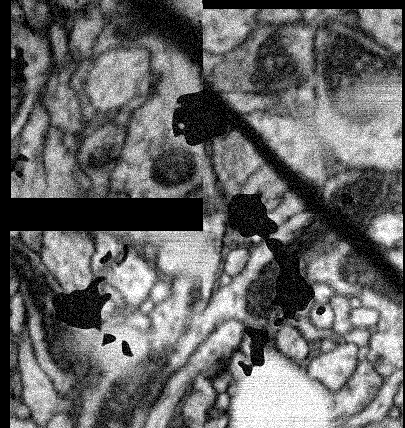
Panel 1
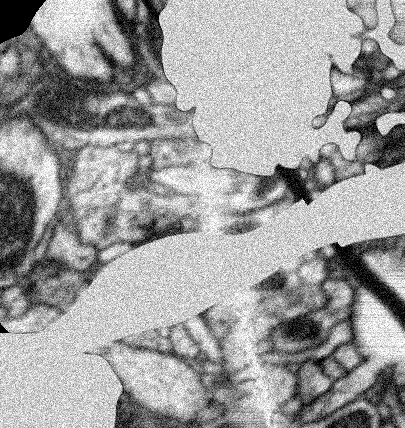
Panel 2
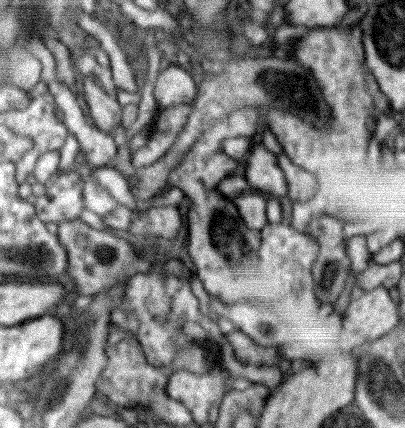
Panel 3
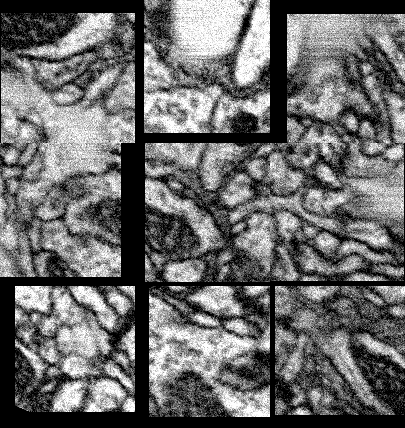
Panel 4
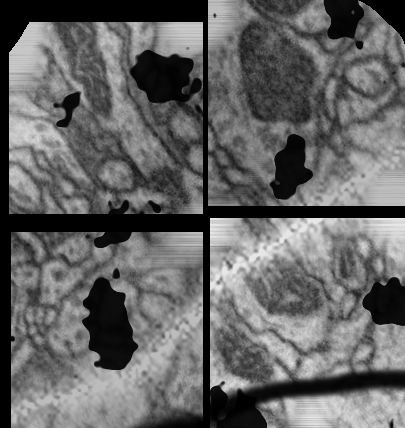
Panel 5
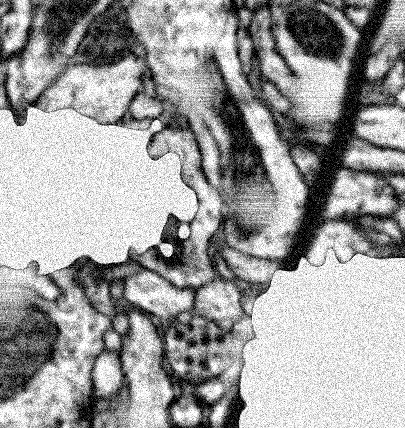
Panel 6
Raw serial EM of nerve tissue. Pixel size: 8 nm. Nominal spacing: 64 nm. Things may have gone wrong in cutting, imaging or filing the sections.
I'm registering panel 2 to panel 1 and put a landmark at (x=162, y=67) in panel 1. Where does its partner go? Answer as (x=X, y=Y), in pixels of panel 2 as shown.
(x=238, y=381)

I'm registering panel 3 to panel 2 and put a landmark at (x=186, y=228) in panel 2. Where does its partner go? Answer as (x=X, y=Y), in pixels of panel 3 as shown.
(x=230, y=326)

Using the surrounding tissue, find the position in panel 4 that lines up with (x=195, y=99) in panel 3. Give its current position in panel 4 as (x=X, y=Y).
(x=298, y=291)

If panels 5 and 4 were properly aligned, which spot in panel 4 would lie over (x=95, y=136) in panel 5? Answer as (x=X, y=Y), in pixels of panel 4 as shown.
(x=345, y=308)

